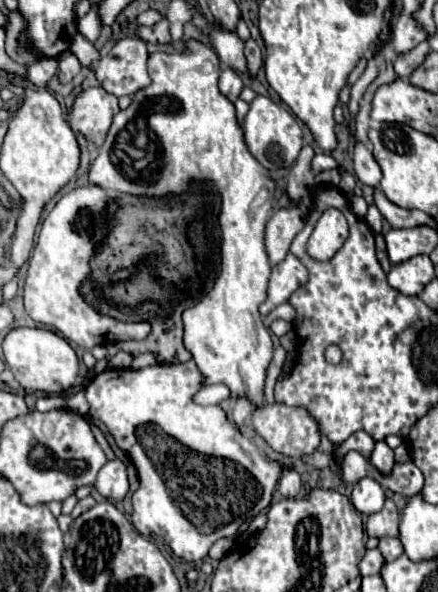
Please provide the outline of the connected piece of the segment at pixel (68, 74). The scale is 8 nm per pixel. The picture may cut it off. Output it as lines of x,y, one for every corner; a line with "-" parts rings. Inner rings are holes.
64,54
60,60
58,60
58,76
60,76
60,82
70,82
78,72
80,72
80,60
76,58
76,54

